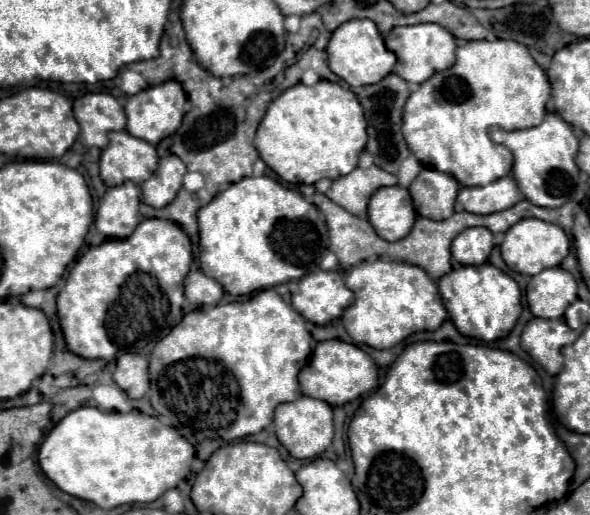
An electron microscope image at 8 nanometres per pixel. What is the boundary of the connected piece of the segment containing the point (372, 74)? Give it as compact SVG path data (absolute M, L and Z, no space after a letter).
M352 19L352 21L342 23L332 33L326 51L328 51L330 69L340 79L344 79L350 87L378 83L380 79L384 79L384 75L392 73L396 65L396 55L392 55L392 51L386 49L380 31L376 29L376 25L370 19Z

